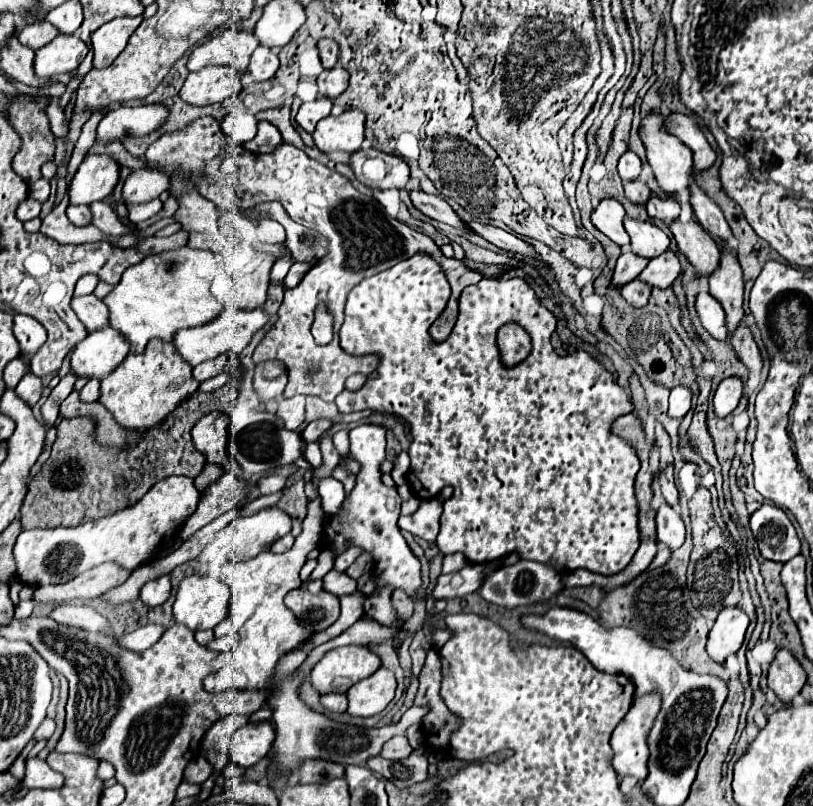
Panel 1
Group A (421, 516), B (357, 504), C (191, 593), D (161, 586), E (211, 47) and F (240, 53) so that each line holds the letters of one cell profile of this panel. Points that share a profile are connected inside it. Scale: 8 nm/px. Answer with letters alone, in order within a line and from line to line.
A
B
C
D
E F

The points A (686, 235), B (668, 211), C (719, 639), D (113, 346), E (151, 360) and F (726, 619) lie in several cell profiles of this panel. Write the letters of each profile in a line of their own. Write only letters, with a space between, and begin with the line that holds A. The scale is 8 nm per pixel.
A
B
C F
D
E

